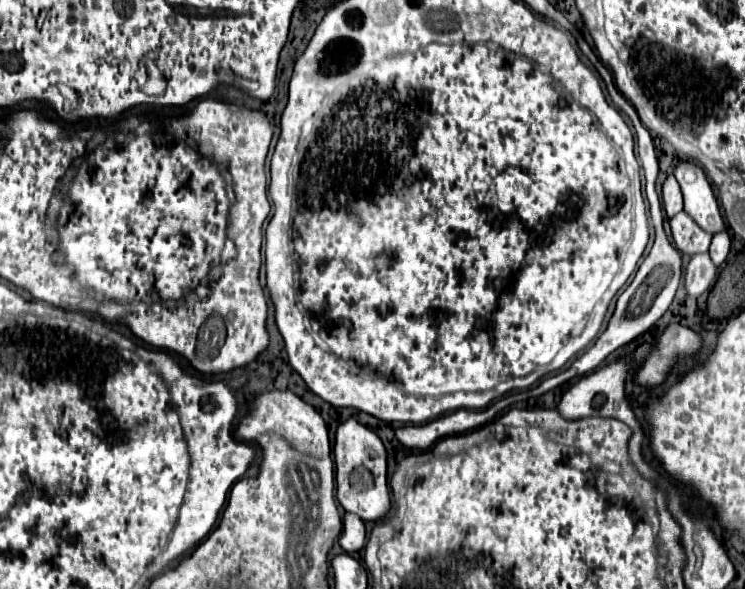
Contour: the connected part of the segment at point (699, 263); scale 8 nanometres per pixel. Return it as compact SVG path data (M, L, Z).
M697 253L691 257L685 271L685 289L691 297L699 297L709 291L717 279L717 267L713 265L709 253Z

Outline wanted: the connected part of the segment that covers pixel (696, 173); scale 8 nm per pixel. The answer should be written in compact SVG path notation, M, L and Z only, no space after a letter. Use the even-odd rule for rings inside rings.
M683 161L675 167L673 175L677 177L683 199L685 199L685 211L709 233L719 233L725 229L717 197L713 193L713 187L705 175L705 171L697 163Z

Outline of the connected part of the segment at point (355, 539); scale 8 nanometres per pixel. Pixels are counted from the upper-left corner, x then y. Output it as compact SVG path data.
M345 513L345 517L343 517L343 533L339 537L339 545L347 553L357 553L365 545L365 523L357 515Z

